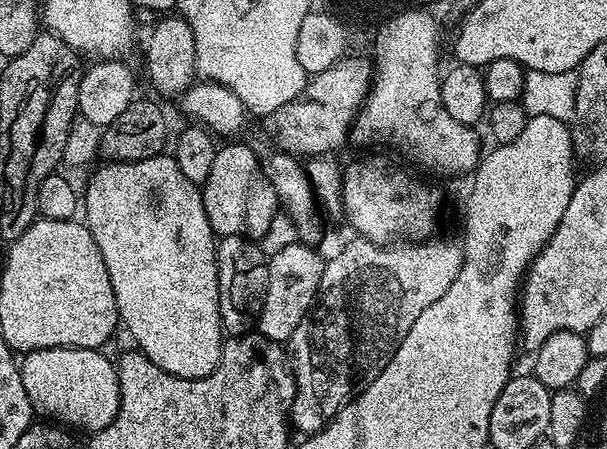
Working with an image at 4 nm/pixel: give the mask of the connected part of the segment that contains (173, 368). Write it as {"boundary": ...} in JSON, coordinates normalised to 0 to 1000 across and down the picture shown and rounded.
{"boundary":[[[264,343],[237,356],[170,361],[170,367],[145,396],[143,421],[135,421],[133,481],[147,521],[153,521],[153,539],[160,539],[160,557],[166,557],[166,575],[173,575],[173,601],[180,601],[180,628],[186,628],[186,664],[193,664],[196,708],[201,728],[204,733],[209,728],[211,744],[222,755],[221,773],[245,795],[260,820],[292,842],[329,846],[343,837],[357,815],[367,786],[371,742],[361,697],[361,648],[357,646],[357,584],[354,581],[357,528],[354,514],[344,503],[344,486],[338,477],[329,412],[311,405],[311,396],[298,388],[298,370],[292,370],[288,350],[282,343]]]}

